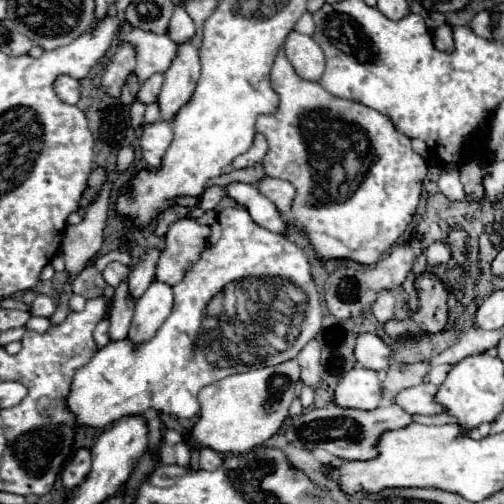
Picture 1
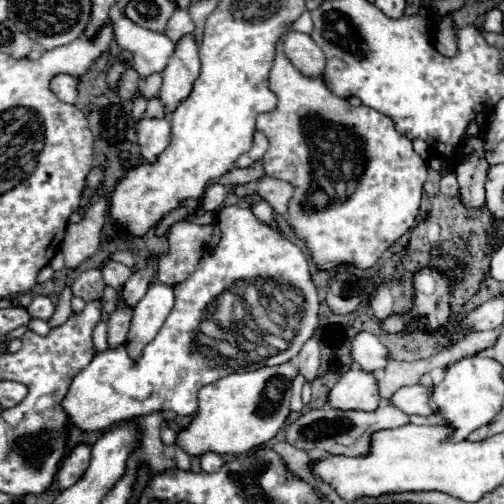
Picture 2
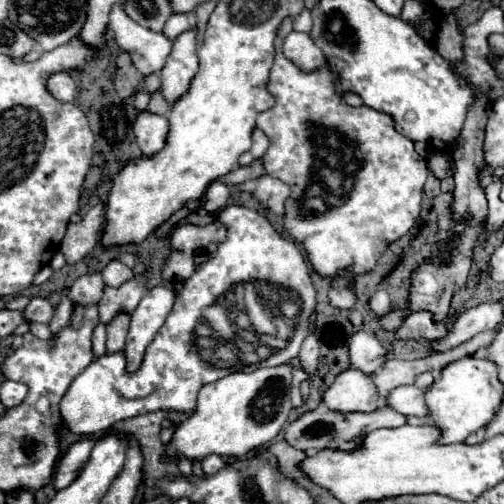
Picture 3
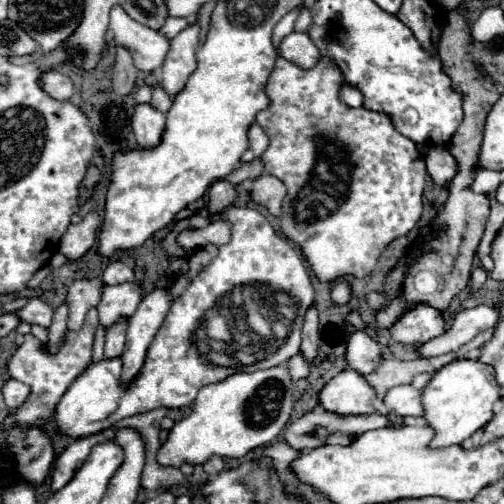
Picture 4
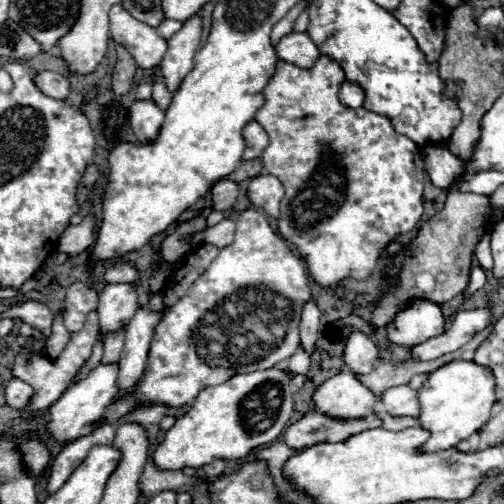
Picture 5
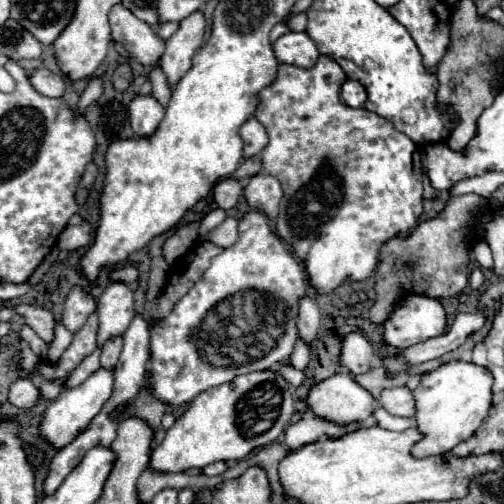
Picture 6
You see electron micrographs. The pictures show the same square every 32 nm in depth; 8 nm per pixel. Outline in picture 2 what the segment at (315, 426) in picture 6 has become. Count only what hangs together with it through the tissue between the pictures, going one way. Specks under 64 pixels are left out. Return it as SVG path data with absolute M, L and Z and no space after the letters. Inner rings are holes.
M322 406L316 410L310 410L306 414L302 414L296 422L292 422L286 428L286 440L300 448L300 450L312 450L312 448L320 448L324 452L332 452L332 454L346 454L346 456L360 456L368 452L368 442L370 442L370 434L376 430L384 430L384 428L398 428L408 424L408 416L404 412L400 412L394 406L380 406L372 412L342 412L330 406Z

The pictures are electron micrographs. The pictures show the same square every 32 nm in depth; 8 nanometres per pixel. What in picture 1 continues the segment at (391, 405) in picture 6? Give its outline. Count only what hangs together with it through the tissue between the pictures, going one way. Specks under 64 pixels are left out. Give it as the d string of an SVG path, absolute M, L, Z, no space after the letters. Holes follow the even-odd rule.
M418 384L400 390L394 396L394 402L408 414L440 414L444 412L444 408L434 402L434 394L436 394L434 384Z

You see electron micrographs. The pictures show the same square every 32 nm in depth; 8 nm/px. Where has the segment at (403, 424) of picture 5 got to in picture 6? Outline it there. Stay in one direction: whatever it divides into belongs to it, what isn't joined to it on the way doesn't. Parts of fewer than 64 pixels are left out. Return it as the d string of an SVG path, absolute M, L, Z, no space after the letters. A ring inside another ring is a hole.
M376 408L374 420L378 422L380 428L386 428L386 430L398 430L398 432L416 426L416 422L414 422L412 418L398 418L398 416L392 416L392 414L388 414L384 408Z

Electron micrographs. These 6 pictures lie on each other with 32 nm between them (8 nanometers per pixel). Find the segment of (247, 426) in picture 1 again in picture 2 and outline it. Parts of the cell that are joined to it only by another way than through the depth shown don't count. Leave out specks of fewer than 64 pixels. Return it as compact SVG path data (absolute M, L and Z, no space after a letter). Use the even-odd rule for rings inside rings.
M284 362L254 372L236 372L204 386L198 392L198 412L178 432L176 446L188 456L204 456L204 452L238 456L270 442L290 414L290 382L296 372L294 362Z

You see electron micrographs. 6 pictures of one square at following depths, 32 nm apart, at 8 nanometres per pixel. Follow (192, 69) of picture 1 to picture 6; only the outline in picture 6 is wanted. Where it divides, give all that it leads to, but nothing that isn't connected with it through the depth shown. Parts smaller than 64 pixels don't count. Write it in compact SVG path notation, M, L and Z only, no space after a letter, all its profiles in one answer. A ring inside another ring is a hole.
M202 10L192 12L192 16L186 16L178 22L178 30L166 40L164 56L160 58L160 66L164 74L168 76L170 86L176 86L176 82L190 70L192 56L200 48L206 32L206 18Z

